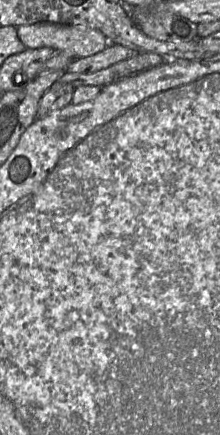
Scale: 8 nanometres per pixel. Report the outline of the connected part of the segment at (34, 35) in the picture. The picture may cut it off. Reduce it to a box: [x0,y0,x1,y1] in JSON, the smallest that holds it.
[17,22,110,59]

